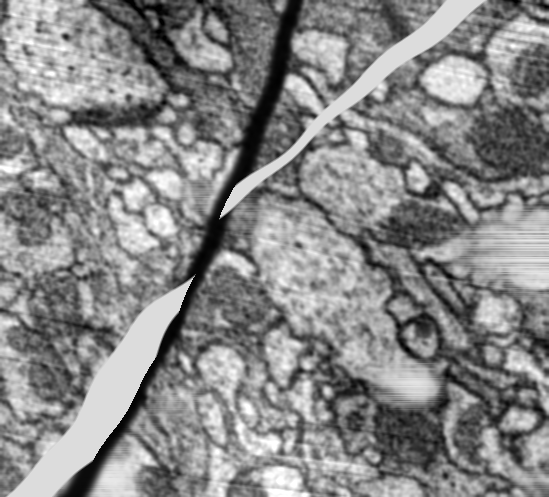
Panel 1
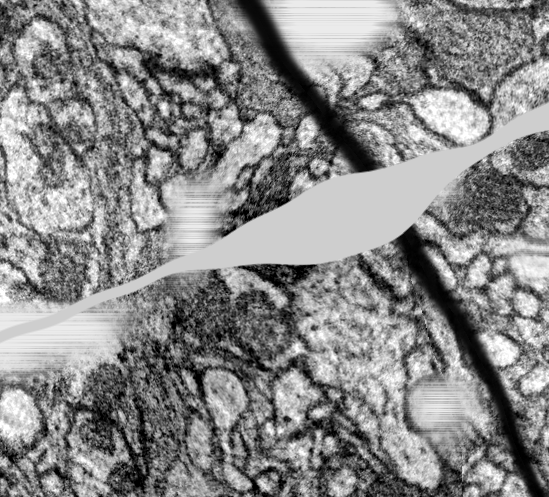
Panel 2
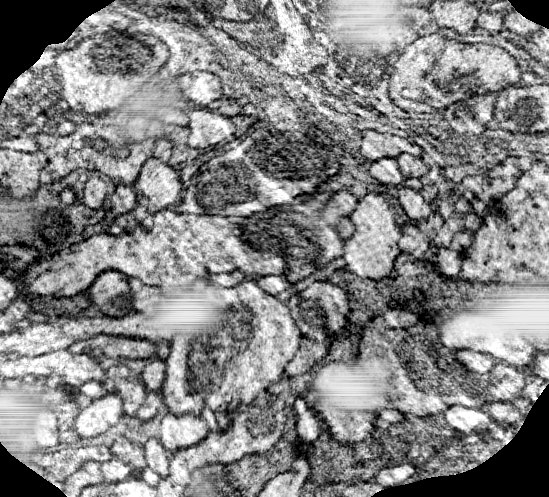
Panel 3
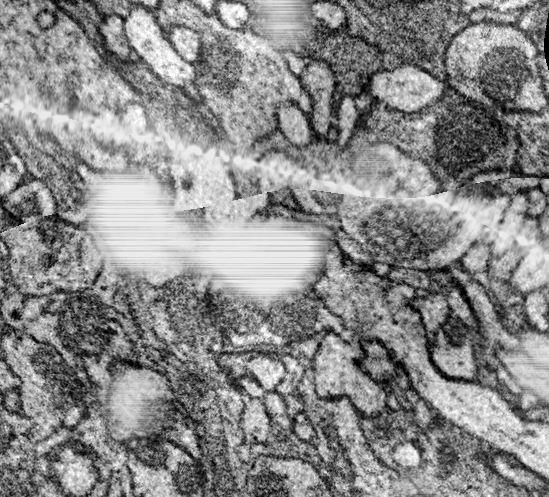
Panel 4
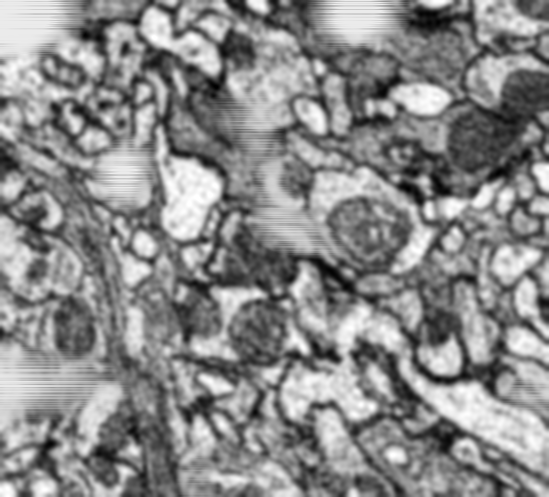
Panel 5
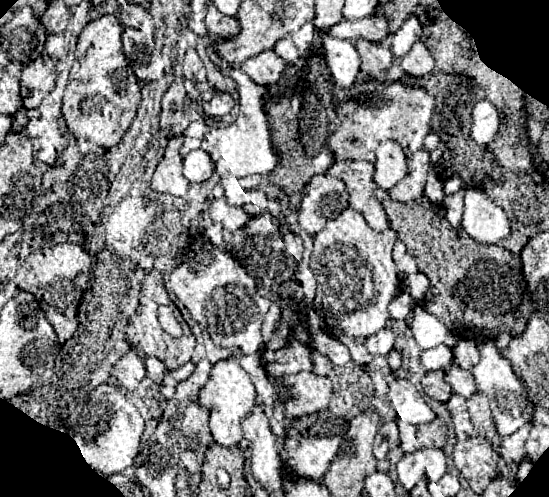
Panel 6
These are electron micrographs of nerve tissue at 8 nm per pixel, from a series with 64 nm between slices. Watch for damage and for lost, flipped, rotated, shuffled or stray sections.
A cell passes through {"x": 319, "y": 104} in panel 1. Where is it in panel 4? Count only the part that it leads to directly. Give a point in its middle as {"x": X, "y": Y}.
{"x": 291, "y": 121}

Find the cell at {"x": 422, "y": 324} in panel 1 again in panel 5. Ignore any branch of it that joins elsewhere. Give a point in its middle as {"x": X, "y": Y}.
{"x": 439, "y": 352}

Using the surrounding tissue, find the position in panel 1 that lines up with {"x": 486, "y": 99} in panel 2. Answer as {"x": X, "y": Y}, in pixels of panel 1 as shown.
{"x": 473, "y": 61}

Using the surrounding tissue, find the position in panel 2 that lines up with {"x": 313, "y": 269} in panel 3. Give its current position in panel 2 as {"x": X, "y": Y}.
{"x": 289, "y": 163}

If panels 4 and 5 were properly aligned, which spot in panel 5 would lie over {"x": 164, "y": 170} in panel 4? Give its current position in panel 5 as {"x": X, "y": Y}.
{"x": 156, "y": 169}

